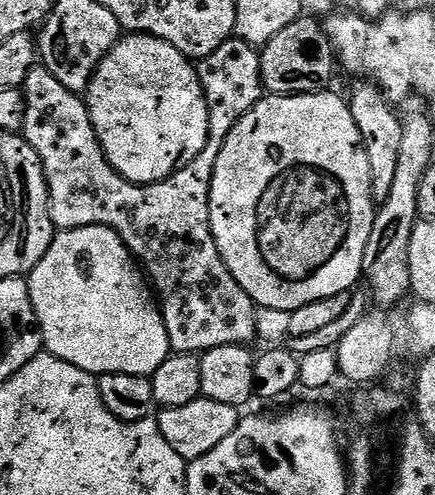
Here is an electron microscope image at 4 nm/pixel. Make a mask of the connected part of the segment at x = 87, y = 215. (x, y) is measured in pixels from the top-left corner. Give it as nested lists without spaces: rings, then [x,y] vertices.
[[[231,39],[224,43],[220,43],[220,47],[216,47],[216,51],[212,51],[212,55],[201,58],[201,60],[197,62],[196,68],[198,71],[198,78],[202,84],[202,90],[206,96],[206,102],[208,103],[208,111],[210,112],[208,143],[204,147],[204,151],[200,151],[200,155],[196,155],[196,159],[192,159],[192,163],[188,163],[182,169],[177,169],[168,179],[158,181],[155,185],[137,185],[136,183],[132,183],[128,179],[124,179],[120,176],[118,172],[110,166],[102,150],[100,139],[92,127],[90,109],[87,107],[85,100],[83,100],[79,94],[68,91],[68,87],[64,87],[64,83],[60,83],[60,79],[56,79],[56,75],[52,75],[44,67],[35,67],[31,69],[28,79],[26,80],[24,86],[24,92],[26,94],[26,115],[24,117],[24,123],[22,124],[21,136],[26,138],[27,143],[33,147],[36,151],[36,155],[42,161],[42,170],[46,173],[46,186],[50,192],[50,222],[54,225],[55,230],[65,231],[67,229],[88,227],[89,225],[106,225],[112,231],[116,231],[120,235],[120,239],[123,243],[130,248],[135,258],[144,266],[145,272],[148,274],[149,280],[156,290],[156,297],[160,302],[164,327],[168,331],[171,350],[176,353],[196,353],[201,355],[212,347],[224,347],[225,345],[249,346],[251,344],[250,340],[258,333],[259,310],[256,308],[254,300],[248,295],[248,291],[244,291],[244,287],[240,287],[240,283],[236,283],[236,279],[232,279],[232,271],[228,271],[228,267],[224,263],[224,259],[216,247],[216,239],[212,235],[212,227],[210,226],[210,188],[212,187],[212,175],[216,171],[216,159],[220,159],[220,151],[224,147],[224,143],[228,139],[232,127],[236,127],[236,123],[240,123],[240,119],[244,119],[244,115],[248,115],[248,111],[252,111],[252,107],[256,107],[256,103],[262,101],[264,86],[262,84],[262,59],[259,50],[241,39]]]

